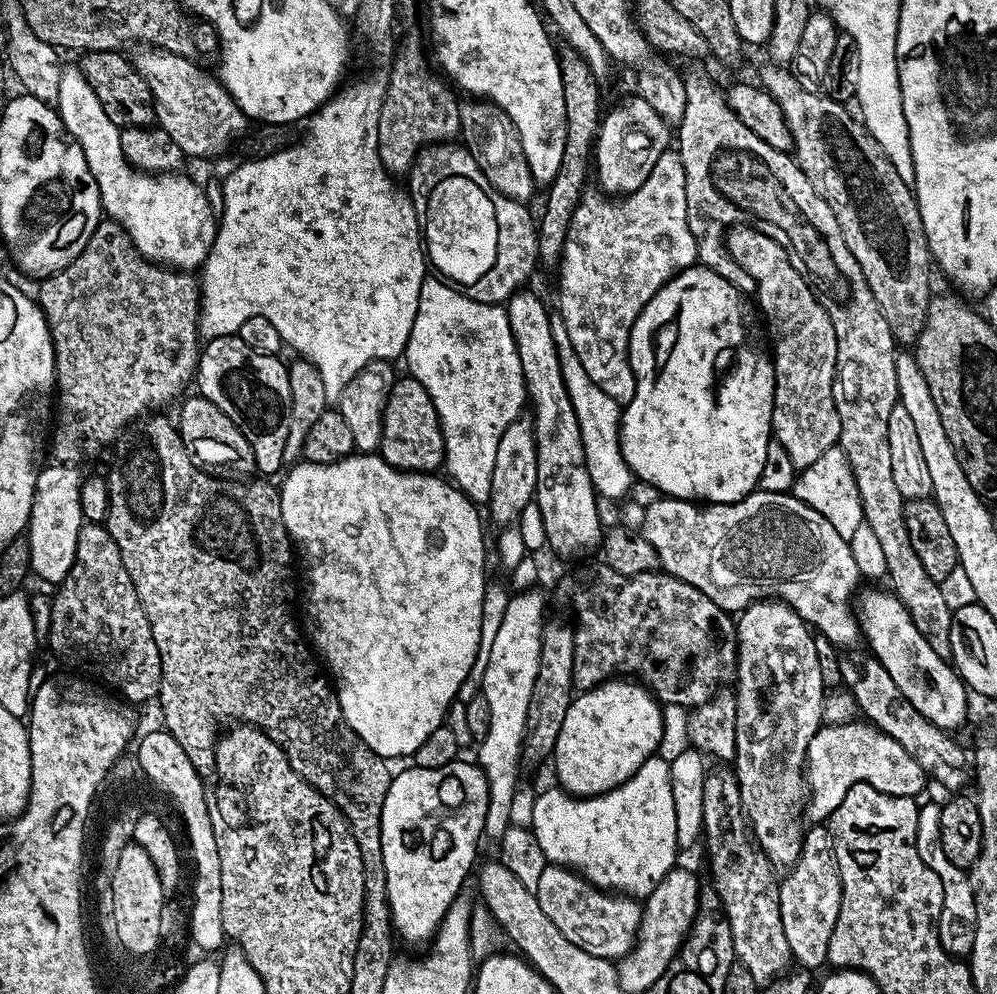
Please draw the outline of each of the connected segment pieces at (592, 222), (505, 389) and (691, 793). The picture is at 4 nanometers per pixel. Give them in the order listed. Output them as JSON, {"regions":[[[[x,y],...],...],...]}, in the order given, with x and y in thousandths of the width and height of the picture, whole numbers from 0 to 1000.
{"regions":[[[[667,151],[660,159],[656,171],[652,171],[652,179],[648,179],[648,183],[644,183],[644,187],[640,187],[640,191],[631,193],[625,199],[617,201],[601,192],[598,193],[591,192],[587,195],[572,221],[572,231],[568,235],[568,243],[560,267],[560,275],[562,274],[560,312],[564,316],[565,323],[568,324],[568,336],[572,336],[572,344],[575,346],[577,354],[580,355],[580,361],[583,362],[588,376],[592,376],[592,384],[596,384],[596,388],[600,388],[600,392],[604,392],[604,396],[612,396],[612,400],[616,400],[618,406],[625,408],[634,403],[638,391],[638,381],[630,366],[630,345],[636,324],[640,320],[640,316],[644,316],[648,304],[652,304],[652,300],[656,300],[656,296],[660,296],[660,292],[669,282],[674,281],[683,272],[695,269],[699,265],[698,240],[691,229],[691,220],[688,217],[688,171],[684,167],[681,152]]],[[[437,276],[426,277],[419,316],[411,332],[409,347],[405,350],[404,361],[409,362],[412,381],[423,384],[423,388],[427,388],[427,396],[431,396],[435,404],[439,430],[445,438],[443,471],[448,482],[470,503],[481,509],[488,508],[499,445],[508,429],[512,429],[512,425],[516,425],[528,410],[524,366],[507,311],[501,306],[484,306],[463,297],[457,289],[446,285]]],[[[679,708],[665,709],[664,742],[660,754],[661,763],[649,765],[627,789],[602,801],[579,803],[561,791],[550,793],[539,800],[536,806],[536,823],[533,837],[538,841],[549,868],[554,871],[573,873],[598,893],[605,893],[615,899],[635,903],[648,903],[668,883],[673,873],[679,872],[678,845],[681,851],[692,854],[701,846],[705,836],[704,799],[708,783],[707,762],[697,755],[691,755],[691,713]]]]}

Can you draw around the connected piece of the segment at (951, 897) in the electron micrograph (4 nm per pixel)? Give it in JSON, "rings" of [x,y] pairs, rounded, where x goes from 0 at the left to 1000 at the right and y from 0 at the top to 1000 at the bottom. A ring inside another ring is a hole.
{"rings":[[[923,809],[921,819],[921,839],[919,840],[919,850],[921,860],[925,862],[925,867],[941,879],[945,887],[945,903],[947,910],[943,916],[943,947],[945,952],[956,964],[974,963],[975,953],[977,952],[977,936],[979,935],[979,925],[981,915],[977,907],[977,895],[972,878],[966,873],[957,871],[953,863],[949,863],[949,855],[945,855],[945,843],[943,842],[943,809]]]}

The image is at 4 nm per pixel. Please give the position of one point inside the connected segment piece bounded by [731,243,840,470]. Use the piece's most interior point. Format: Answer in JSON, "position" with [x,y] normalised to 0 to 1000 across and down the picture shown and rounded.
{"position":[807,425]}

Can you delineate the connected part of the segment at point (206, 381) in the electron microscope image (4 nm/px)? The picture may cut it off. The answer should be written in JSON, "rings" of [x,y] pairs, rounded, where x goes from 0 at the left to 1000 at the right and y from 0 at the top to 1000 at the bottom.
{"rings":[[[240,336],[224,338],[204,347],[195,379],[195,386],[201,389],[198,390],[200,397],[215,404],[215,408],[219,408],[219,412],[223,412],[223,416],[243,433],[247,445],[251,445],[255,453],[257,475],[269,481],[286,470],[291,380],[289,366],[281,361],[280,357],[268,358],[259,352],[251,352]]]}

